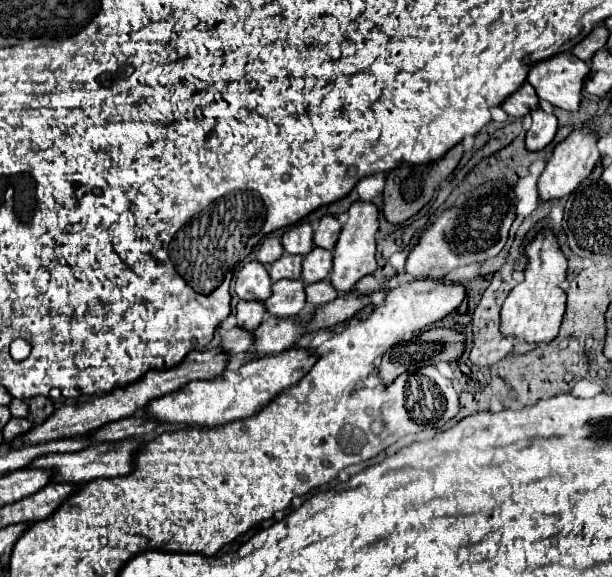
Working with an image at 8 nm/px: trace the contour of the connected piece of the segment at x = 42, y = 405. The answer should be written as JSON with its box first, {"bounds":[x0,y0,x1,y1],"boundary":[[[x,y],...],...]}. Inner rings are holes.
{"bounds":[27,396,55,424],"boundary":[[[35,396],[35,398],[27,400],[27,404],[29,404],[29,412],[31,412],[31,418],[35,420],[35,424],[45,422],[55,412],[53,402],[45,396]]]}

